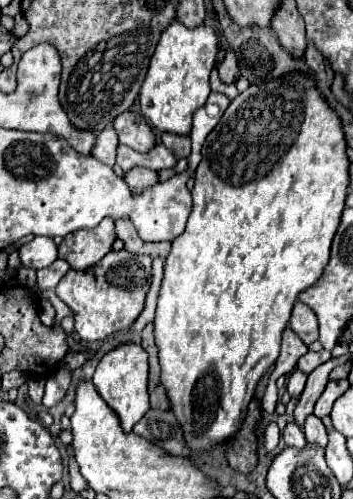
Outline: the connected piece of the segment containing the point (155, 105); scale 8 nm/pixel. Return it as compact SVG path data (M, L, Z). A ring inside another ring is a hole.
M173 21L171 27L161 31L159 43L157 43L155 53L149 63L145 83L139 93L141 113L153 129L169 131L169 133L177 133L177 135L191 133L193 113L195 113L195 109L205 105L205 101L211 93L209 73L215 67L217 53L219 53L217 35L207 25L189 29L183 23Z

